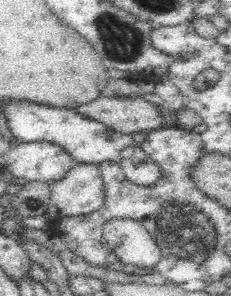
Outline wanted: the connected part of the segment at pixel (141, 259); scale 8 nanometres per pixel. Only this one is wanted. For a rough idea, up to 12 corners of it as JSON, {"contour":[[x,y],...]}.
{"contour":[[113,218],[104,241],[123,264],[151,268],[162,249],[133,219]]}

